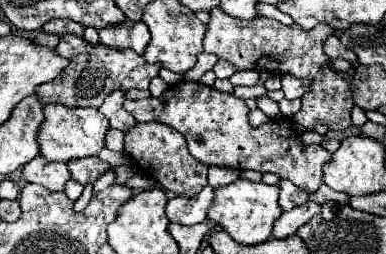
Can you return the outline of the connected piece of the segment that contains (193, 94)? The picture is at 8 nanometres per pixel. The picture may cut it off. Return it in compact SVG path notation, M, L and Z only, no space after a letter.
M182 81L164 91L160 97L124 101L124 107L138 123L158 121L180 131L188 141L190 155L202 165L276 173L280 179L288 179L308 193L318 191L322 165L332 155L322 145L304 145L300 139L302 131L298 131L292 119L268 119L264 125L252 129L248 125L248 107L242 99L202 83Z

